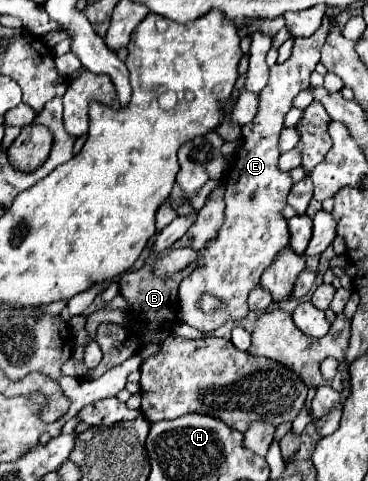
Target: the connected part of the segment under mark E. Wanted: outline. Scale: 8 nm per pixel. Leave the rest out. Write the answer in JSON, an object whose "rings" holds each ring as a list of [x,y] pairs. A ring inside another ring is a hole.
{"rings":[[[325,16],[322,24],[309,38],[297,38],[291,56],[283,64],[271,66],[271,78],[265,90],[259,94],[257,114],[249,124],[243,126],[243,146],[235,154],[235,162],[227,172],[224,181],[227,204],[225,222],[219,230],[219,236],[209,242],[203,254],[203,266],[197,268],[189,278],[185,278],[179,286],[179,302],[183,322],[203,330],[213,332],[229,320],[241,320],[247,316],[247,296],[257,286],[263,270],[275,260],[275,256],[289,244],[287,220],[283,218],[283,208],[287,204],[287,194],[293,186],[291,174],[281,172],[279,162],[279,134],[285,128],[285,114],[293,106],[293,98],[309,88],[309,76],[319,62],[319,52],[325,38],[331,30],[331,18]],[[203,294],[219,298],[219,310],[213,314],[205,314],[199,310],[199,300]]]}

